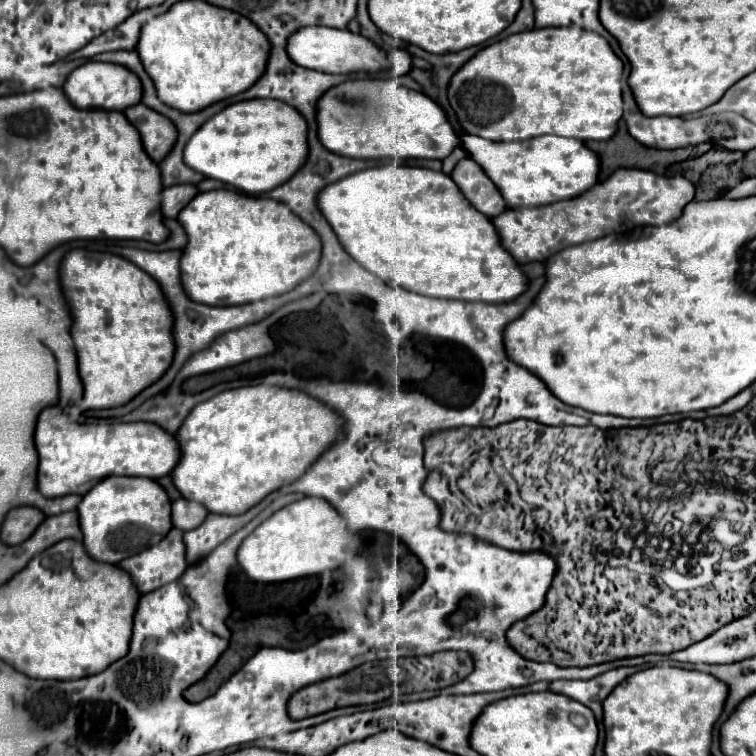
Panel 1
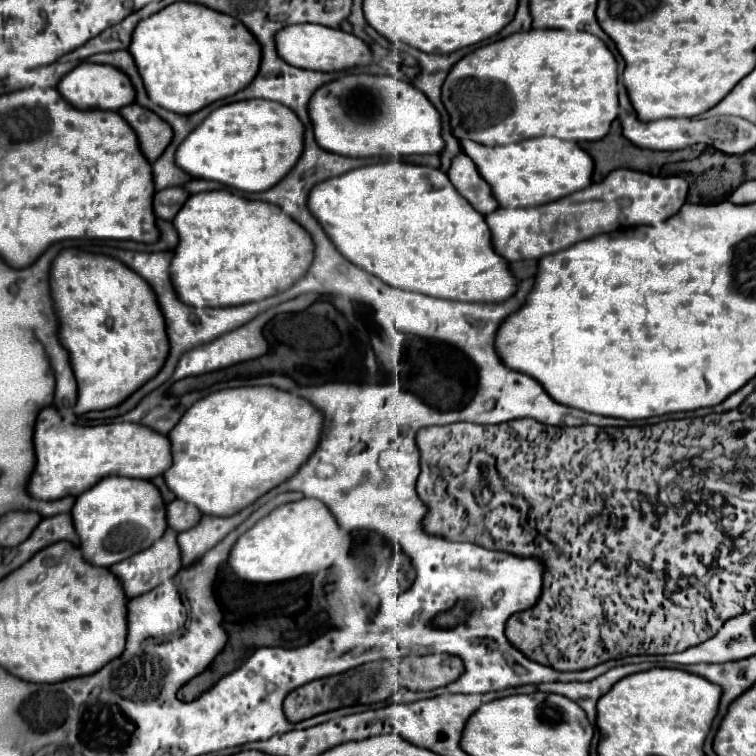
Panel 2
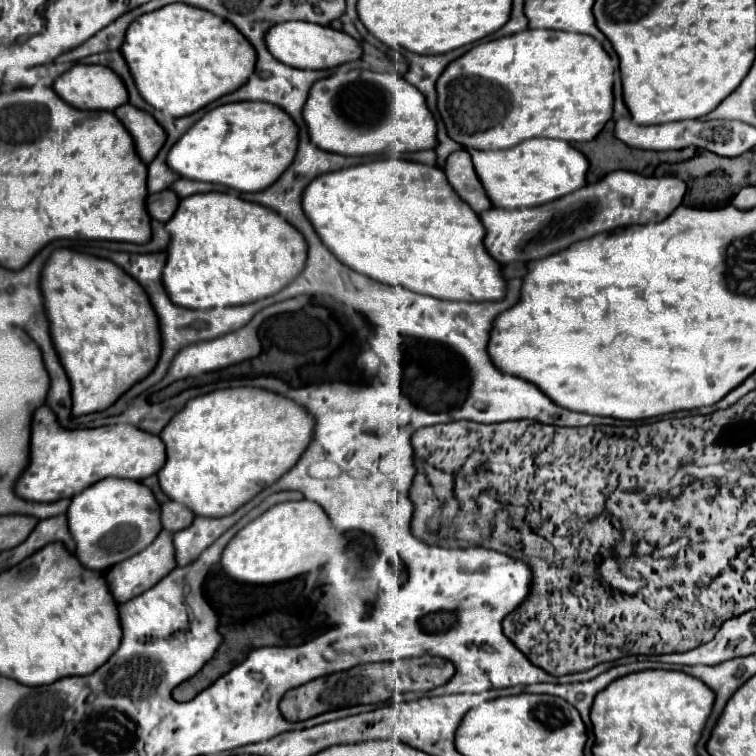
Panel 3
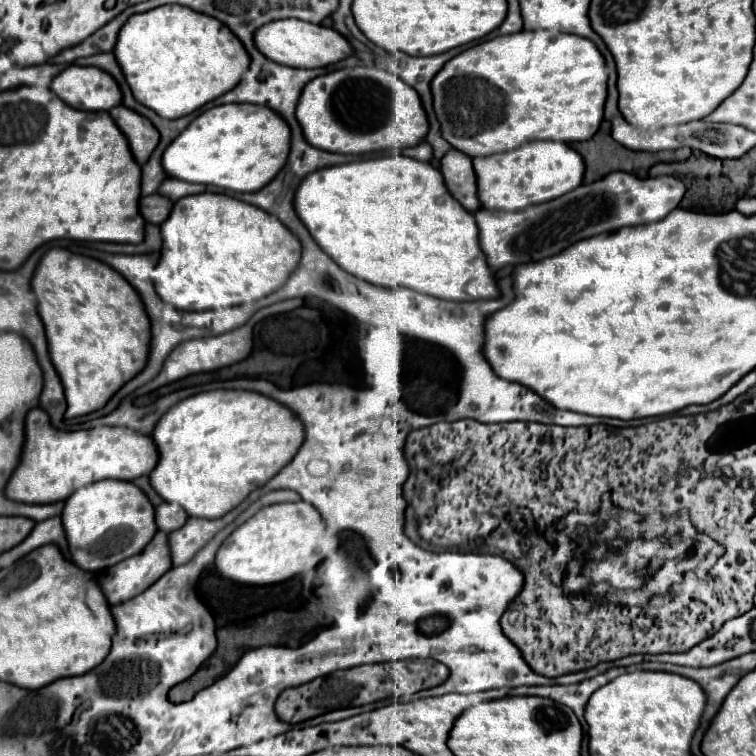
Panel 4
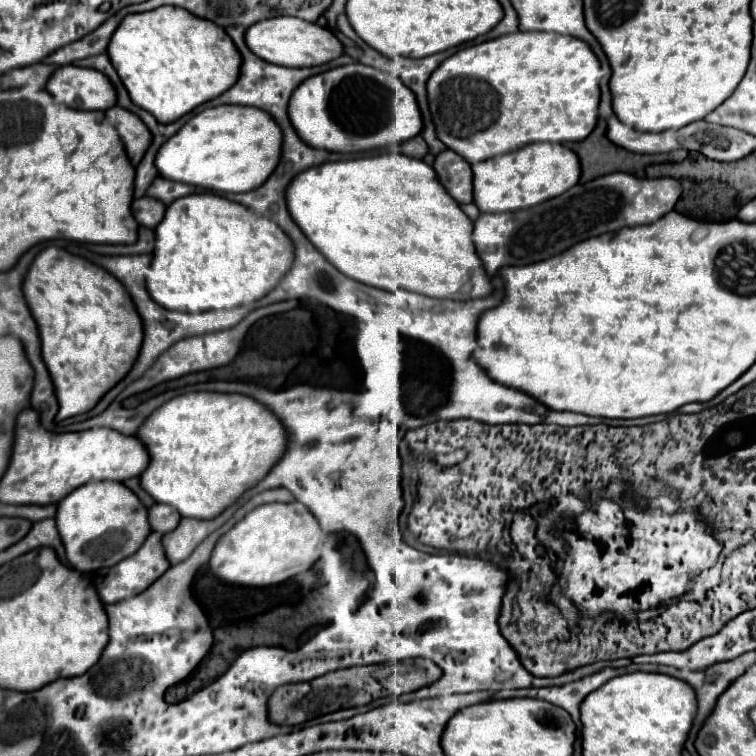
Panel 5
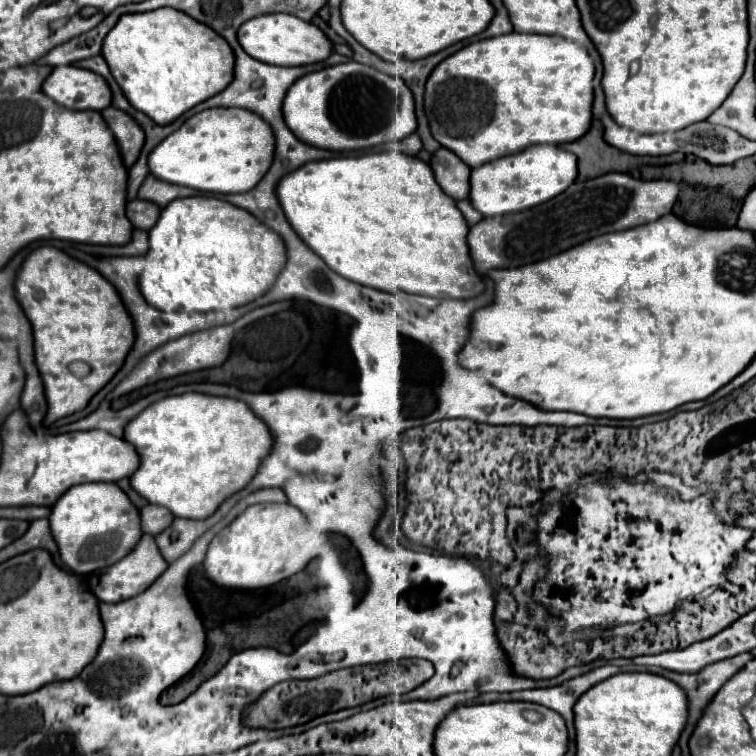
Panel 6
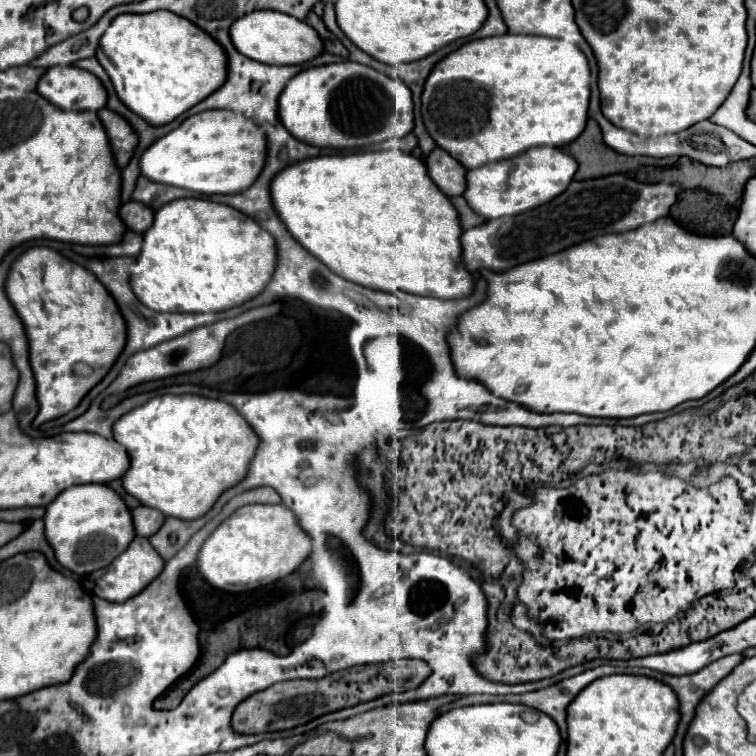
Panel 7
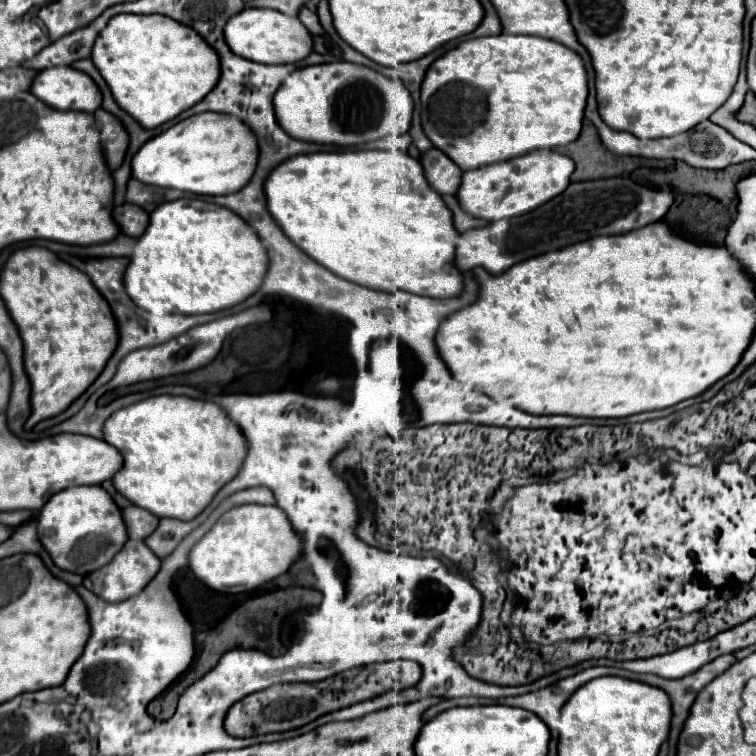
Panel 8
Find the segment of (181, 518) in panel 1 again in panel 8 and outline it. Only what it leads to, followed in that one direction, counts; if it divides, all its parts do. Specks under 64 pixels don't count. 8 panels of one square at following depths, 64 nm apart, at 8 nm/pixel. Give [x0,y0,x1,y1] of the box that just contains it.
[122,506,158,540]

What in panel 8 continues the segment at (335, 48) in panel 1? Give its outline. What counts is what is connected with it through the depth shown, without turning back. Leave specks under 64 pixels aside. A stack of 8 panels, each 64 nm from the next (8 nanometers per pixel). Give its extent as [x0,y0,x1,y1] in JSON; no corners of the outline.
[224,8,312,64]

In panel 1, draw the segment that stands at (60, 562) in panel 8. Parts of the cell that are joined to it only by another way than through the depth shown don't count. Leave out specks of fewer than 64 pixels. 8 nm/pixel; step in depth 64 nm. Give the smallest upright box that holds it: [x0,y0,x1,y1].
[78,476,172,564]

